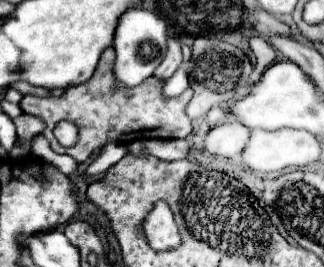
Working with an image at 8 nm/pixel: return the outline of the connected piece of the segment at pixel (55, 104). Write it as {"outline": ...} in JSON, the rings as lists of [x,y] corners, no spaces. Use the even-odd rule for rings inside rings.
{"outline":[[[108,48],[104,56],[100,58],[100,64],[92,76],[92,80],[70,86],[64,90],[62,96],[46,96],[46,98],[36,98],[36,96],[24,96],[20,102],[20,108],[26,114],[34,114],[46,122],[46,130],[42,132],[52,150],[56,154],[72,154],[78,162],[86,162],[94,152],[100,152],[108,142],[132,142],[140,136],[150,136],[150,138],[186,138],[192,132],[190,118],[186,114],[186,106],[194,94],[192,88],[188,88],[184,94],[176,98],[166,98],[162,96],[162,86],[164,80],[150,76],[144,80],[140,86],[126,88],[124,84],[116,82],[112,64],[114,64],[114,48]],[[58,120],[70,120],[80,128],[80,138],[74,148],[62,148],[58,140],[54,138],[52,130],[58,124]]]}

